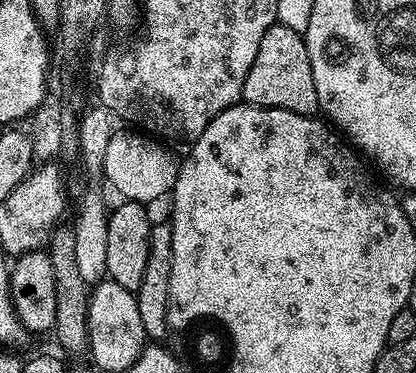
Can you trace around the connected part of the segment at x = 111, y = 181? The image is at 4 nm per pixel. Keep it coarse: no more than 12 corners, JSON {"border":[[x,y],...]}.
{"border":[[114,131],[112,191],[142,202],[172,193],[178,157],[152,135]]}

